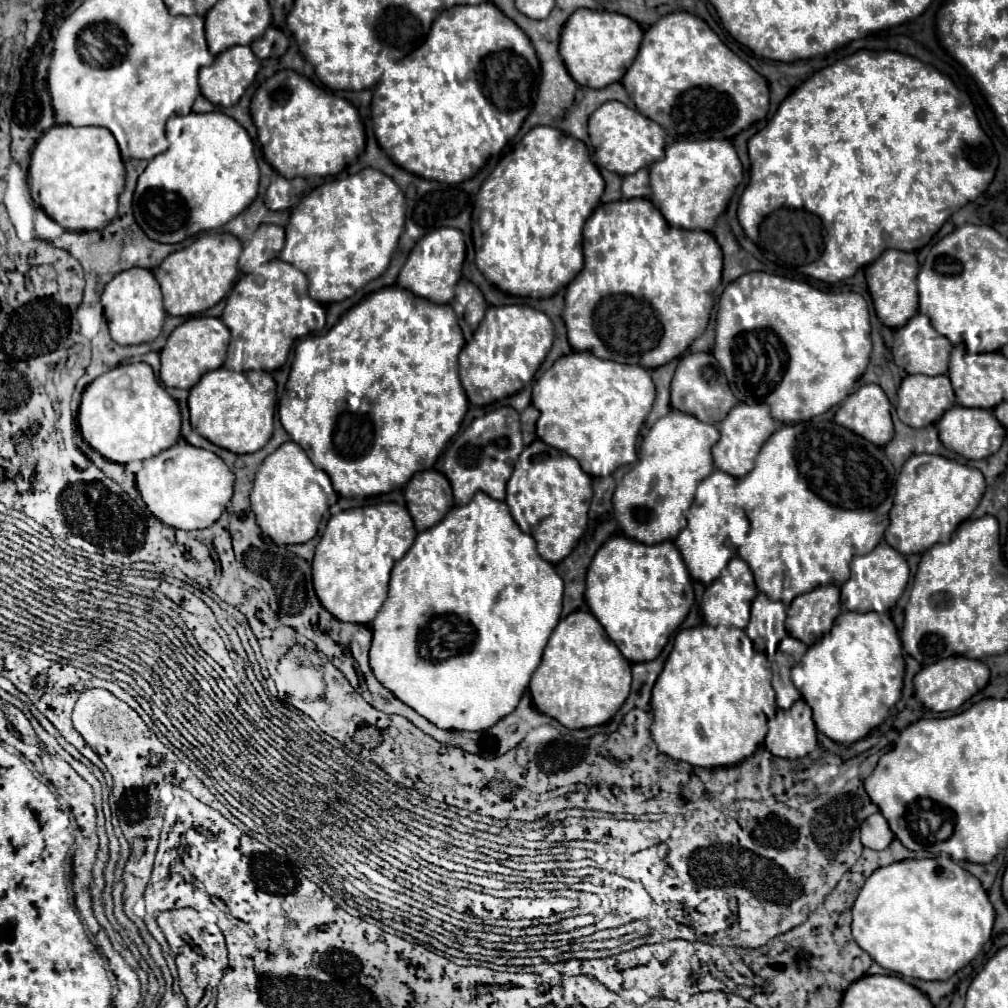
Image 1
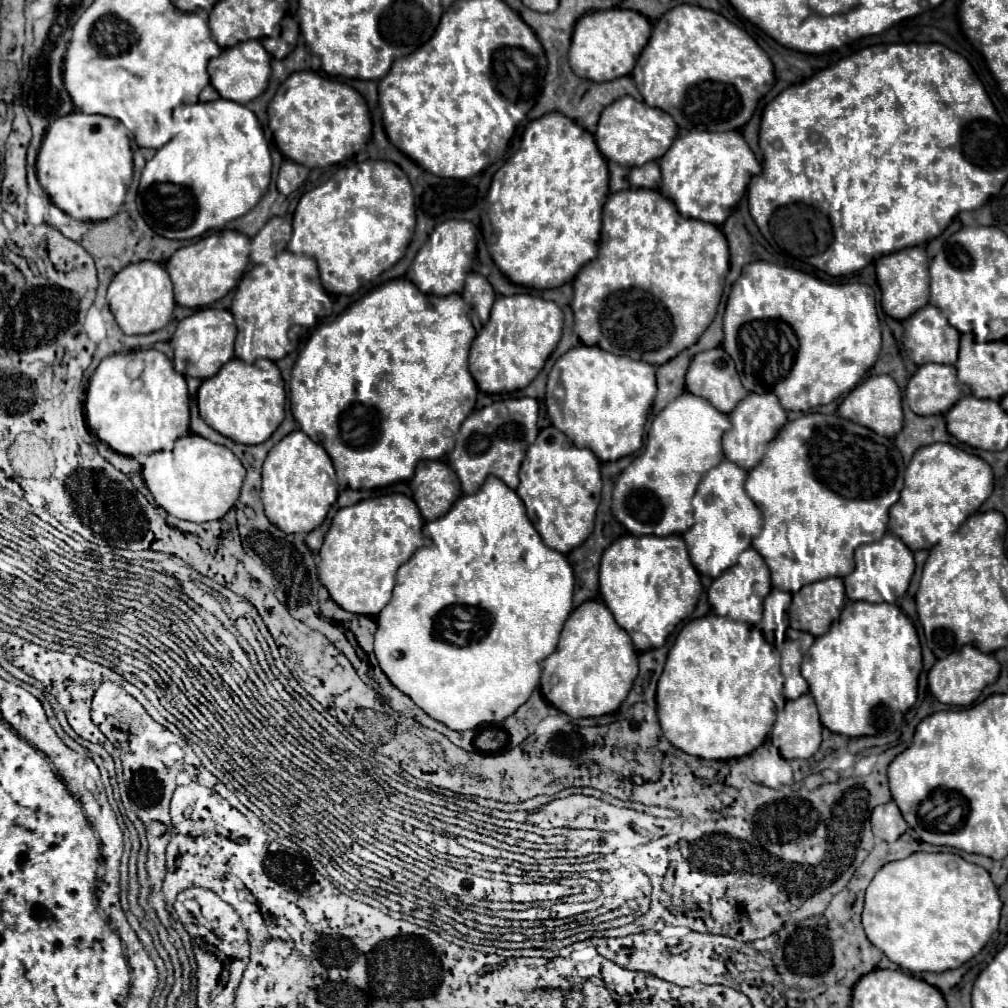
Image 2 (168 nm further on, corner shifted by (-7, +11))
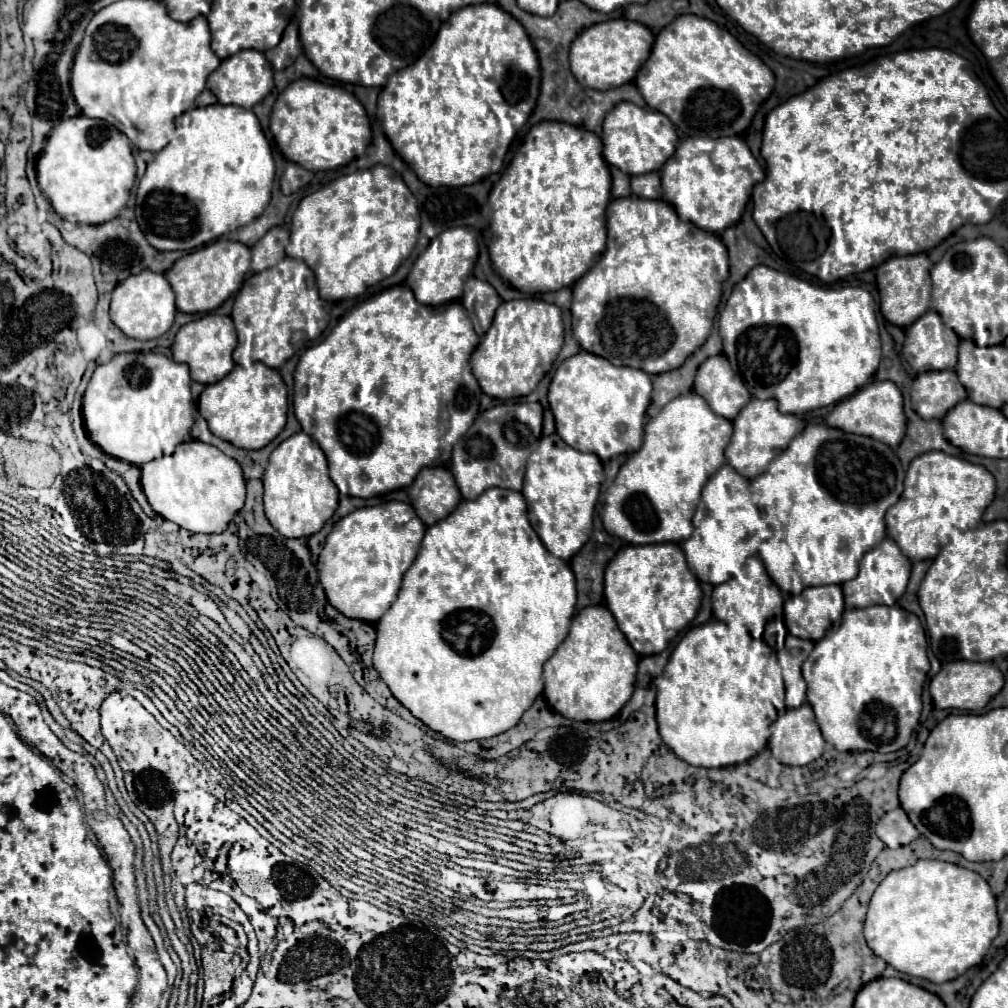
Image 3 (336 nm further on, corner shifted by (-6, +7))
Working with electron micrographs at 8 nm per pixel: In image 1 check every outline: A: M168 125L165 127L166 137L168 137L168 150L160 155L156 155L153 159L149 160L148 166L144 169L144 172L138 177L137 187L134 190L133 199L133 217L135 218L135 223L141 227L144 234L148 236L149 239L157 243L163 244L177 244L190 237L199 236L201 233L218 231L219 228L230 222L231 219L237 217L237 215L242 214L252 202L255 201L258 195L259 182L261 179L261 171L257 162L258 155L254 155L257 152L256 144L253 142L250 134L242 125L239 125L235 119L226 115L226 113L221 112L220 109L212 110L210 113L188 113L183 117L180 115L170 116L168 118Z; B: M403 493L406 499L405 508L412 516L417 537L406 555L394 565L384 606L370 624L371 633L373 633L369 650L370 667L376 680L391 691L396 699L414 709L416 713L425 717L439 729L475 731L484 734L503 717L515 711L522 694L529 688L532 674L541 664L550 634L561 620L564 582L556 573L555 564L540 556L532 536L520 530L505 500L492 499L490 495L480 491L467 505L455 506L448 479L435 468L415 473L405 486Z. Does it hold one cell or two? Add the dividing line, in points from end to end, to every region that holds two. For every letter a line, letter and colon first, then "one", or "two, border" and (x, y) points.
A: one
B: two, border (454, 506), (435, 524), (417, 532)

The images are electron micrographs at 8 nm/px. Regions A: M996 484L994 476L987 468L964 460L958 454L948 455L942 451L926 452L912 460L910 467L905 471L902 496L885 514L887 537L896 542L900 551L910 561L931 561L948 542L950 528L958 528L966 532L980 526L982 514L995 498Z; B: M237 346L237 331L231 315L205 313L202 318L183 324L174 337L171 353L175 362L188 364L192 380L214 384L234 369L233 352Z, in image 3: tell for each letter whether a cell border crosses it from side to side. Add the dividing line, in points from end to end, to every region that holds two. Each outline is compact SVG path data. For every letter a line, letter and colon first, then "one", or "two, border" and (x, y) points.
A: one
B: one

